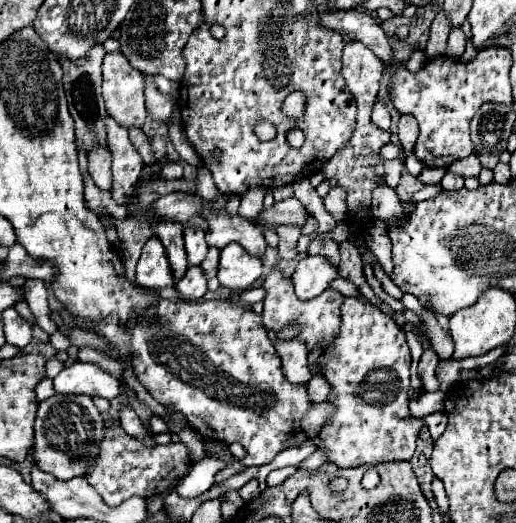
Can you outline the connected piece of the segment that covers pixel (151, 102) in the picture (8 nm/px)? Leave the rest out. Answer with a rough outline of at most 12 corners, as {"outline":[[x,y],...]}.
{"outline":[[145,76],[145,105],[150,118],[168,122],[174,102]]}

